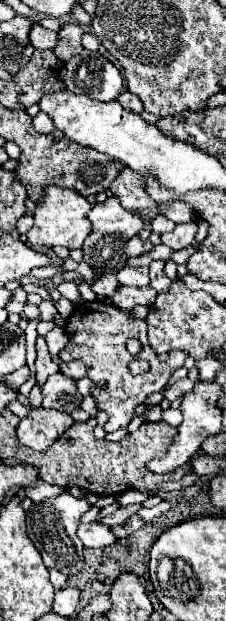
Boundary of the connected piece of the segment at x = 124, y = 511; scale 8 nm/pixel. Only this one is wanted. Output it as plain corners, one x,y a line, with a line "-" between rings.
131,504
131,506
121,506
117,512
113,512
111,516
105,516
101,518
99,522
101,524
107,524
107,526
115,526
115,524
123,524
125,520
129,520
129,516
137,514
137,510
141,510
143,506
141,504

